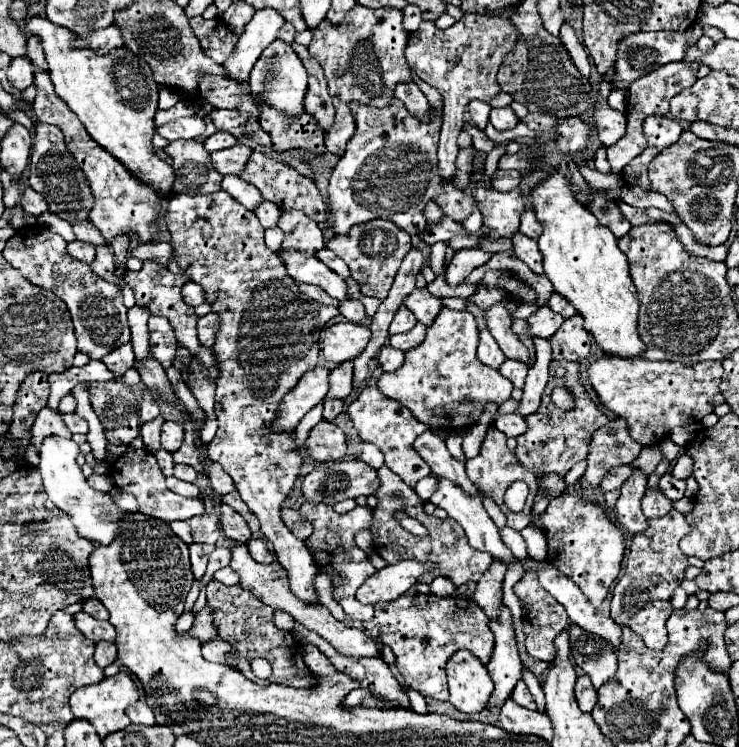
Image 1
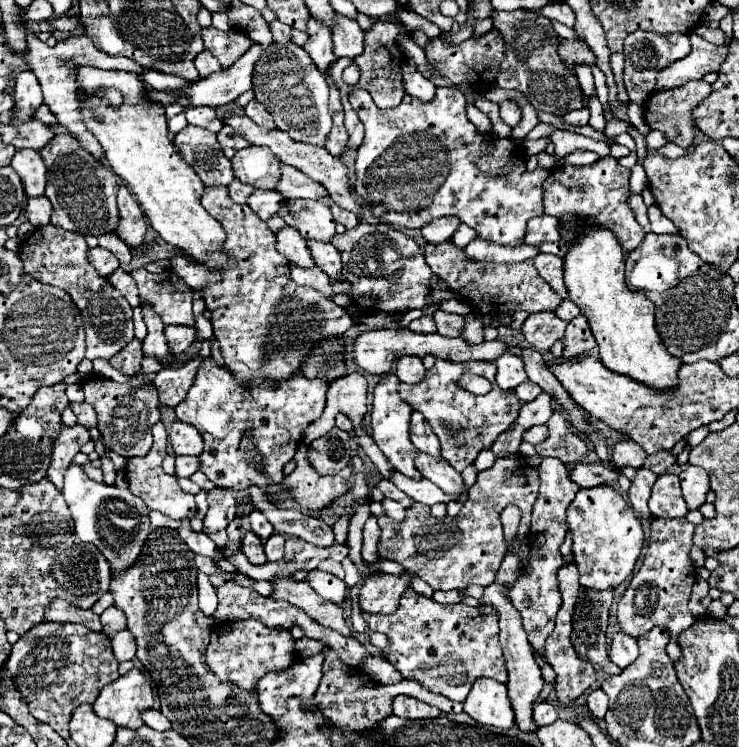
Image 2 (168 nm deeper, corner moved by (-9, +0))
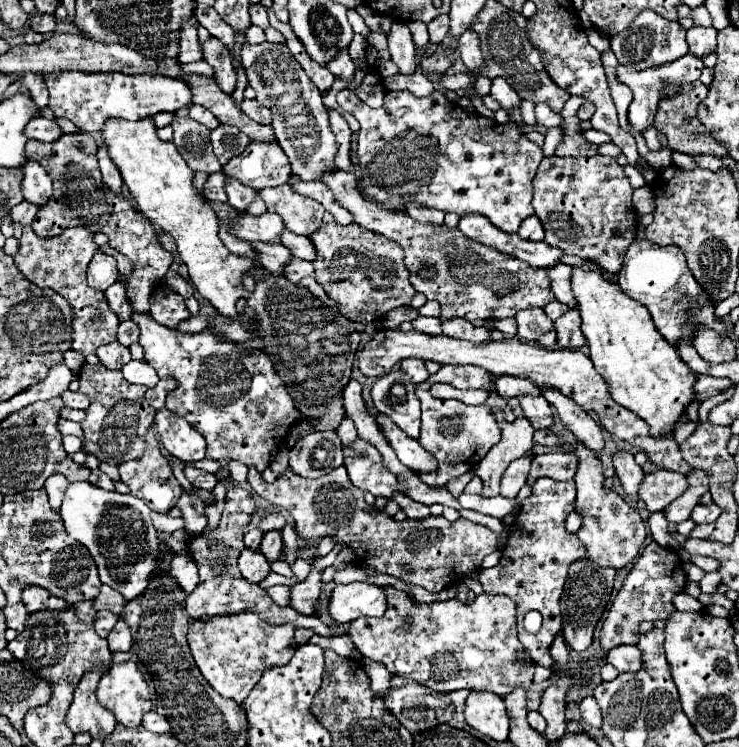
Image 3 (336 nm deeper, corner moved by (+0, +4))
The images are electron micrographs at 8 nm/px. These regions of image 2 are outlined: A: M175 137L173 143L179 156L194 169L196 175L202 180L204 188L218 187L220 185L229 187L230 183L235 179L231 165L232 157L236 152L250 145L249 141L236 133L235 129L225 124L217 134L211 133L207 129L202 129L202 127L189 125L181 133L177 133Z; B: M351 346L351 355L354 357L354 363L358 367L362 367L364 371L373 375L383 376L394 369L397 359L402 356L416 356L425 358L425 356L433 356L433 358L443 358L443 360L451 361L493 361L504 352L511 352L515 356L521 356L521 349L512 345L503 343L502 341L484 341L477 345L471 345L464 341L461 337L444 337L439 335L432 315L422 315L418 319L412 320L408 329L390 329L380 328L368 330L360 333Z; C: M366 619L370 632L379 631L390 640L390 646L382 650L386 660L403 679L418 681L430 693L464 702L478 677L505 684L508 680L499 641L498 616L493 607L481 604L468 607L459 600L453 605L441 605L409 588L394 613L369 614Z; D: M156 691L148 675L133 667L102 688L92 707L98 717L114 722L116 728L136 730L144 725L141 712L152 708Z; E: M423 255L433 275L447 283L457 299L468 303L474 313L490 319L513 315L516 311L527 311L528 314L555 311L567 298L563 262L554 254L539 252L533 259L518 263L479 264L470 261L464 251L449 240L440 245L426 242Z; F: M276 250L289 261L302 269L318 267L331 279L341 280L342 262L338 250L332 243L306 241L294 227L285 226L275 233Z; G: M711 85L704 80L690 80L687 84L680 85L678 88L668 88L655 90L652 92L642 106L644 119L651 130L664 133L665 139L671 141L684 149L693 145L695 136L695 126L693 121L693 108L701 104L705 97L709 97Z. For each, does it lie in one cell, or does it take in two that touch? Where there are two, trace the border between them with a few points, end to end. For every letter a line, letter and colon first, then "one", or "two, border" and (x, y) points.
A: two, border (217, 134), (216, 140), (221, 151), (231, 159)
B: two, border (407, 329), (415, 332), (436, 332)
C: one
D: one
E: two, border (533, 259), (533, 266), (537, 272), (562, 300)
F: two, border (307, 242), (310, 256), (317, 266)
G: one

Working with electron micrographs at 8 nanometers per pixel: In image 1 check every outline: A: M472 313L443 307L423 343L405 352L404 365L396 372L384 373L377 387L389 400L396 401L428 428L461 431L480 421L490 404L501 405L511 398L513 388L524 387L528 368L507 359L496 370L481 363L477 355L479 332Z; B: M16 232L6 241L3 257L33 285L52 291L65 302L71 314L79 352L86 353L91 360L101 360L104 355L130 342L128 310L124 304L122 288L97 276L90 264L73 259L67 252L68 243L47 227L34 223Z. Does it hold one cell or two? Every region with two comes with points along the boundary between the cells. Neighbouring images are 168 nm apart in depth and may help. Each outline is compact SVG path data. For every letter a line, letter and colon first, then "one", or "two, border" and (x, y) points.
A: two, border (499, 370), (506, 379), (514, 386)
B: one

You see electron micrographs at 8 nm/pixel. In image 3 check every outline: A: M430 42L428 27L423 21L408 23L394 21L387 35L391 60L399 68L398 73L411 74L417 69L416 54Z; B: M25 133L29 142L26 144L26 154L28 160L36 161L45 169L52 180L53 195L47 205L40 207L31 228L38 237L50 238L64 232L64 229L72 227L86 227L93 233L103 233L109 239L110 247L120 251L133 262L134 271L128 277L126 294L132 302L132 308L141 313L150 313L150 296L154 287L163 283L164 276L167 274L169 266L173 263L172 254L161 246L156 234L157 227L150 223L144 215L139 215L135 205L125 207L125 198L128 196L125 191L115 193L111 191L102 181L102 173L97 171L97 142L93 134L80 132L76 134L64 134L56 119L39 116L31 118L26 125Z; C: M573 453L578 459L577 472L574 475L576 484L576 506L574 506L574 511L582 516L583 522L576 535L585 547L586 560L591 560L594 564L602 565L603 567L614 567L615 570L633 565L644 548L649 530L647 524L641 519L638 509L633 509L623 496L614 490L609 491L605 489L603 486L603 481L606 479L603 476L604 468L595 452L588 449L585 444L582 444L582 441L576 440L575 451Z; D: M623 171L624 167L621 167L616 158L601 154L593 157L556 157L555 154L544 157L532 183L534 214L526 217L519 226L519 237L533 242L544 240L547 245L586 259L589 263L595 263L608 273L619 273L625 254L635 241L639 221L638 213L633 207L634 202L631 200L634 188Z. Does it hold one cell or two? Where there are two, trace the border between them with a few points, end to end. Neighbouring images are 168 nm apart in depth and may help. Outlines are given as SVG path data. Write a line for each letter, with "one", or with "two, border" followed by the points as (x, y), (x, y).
A: two, border (408, 23), (412, 41), (418, 49)
B: two, border (63, 133), (60, 137), (51, 141), (29, 139)
C: one
D: two, border (534, 213), (543, 229), (544, 239)

